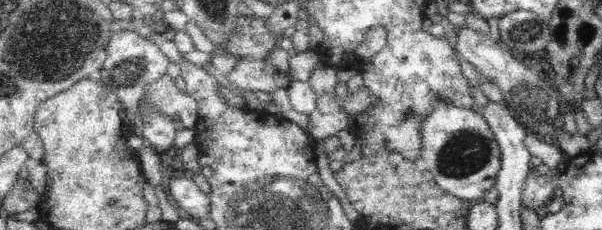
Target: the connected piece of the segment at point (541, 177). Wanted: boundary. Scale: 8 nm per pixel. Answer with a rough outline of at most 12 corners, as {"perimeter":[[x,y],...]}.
{"perimeter":[[544,163],[532,166],[521,192],[535,211],[555,194],[557,175]]}

